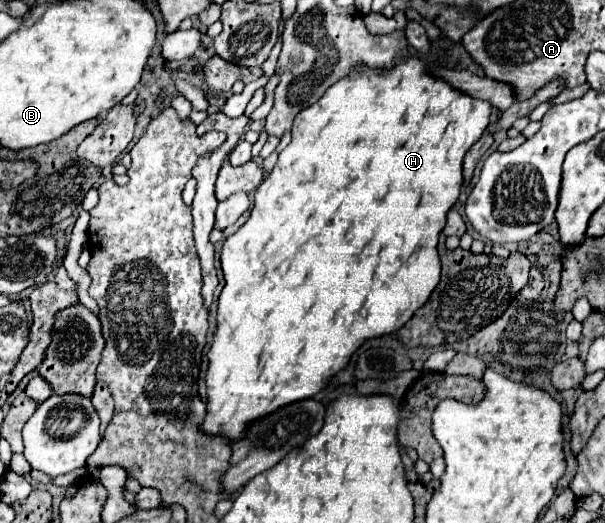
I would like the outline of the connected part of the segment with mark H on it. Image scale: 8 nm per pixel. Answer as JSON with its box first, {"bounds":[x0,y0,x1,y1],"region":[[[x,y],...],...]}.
{"bounds":[199,58,491,440],"region":[[[409,58],[407,62],[399,62],[395,70],[385,74],[377,74],[375,70],[359,70],[351,78],[343,78],[327,90],[327,94],[307,110],[301,110],[293,122],[293,138],[289,146],[279,154],[279,160],[267,180],[255,190],[255,206],[251,210],[249,220],[225,240],[221,254],[223,254],[223,274],[225,274],[225,288],[219,296],[217,304],[217,330],[213,334],[213,342],[209,348],[209,368],[207,368],[207,416],[199,424],[199,430],[213,436],[227,436],[229,440],[241,438],[243,430],[257,418],[269,416],[275,410],[313,398],[321,392],[333,374],[345,370],[353,352],[367,340],[389,336],[397,332],[417,308],[421,308],[427,298],[431,296],[433,288],[439,284],[441,264],[437,254],[437,240],[445,226],[445,216],[449,208],[457,202],[459,190],[463,184],[463,156],[473,146],[479,136],[485,132],[489,124],[491,104],[485,100],[471,98],[459,90],[453,90],[441,78],[435,78],[427,72],[427,64],[419,58]]]}

